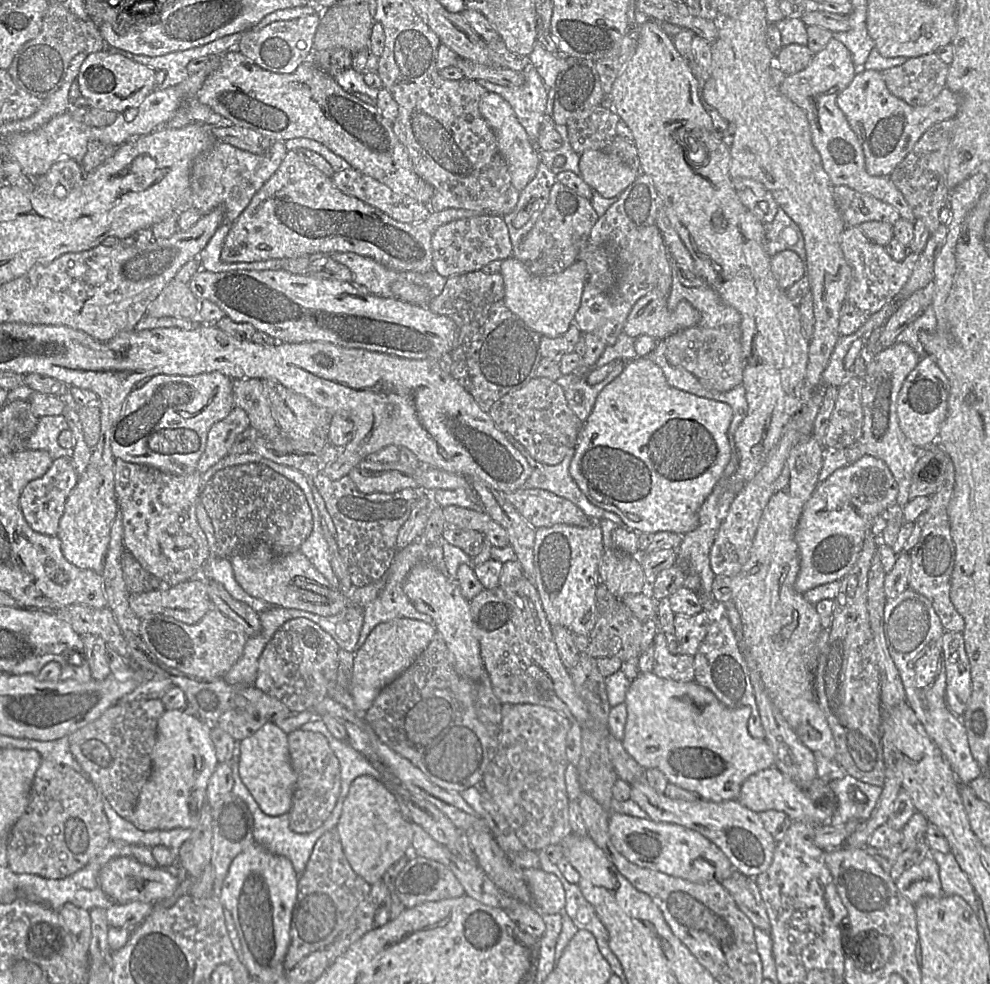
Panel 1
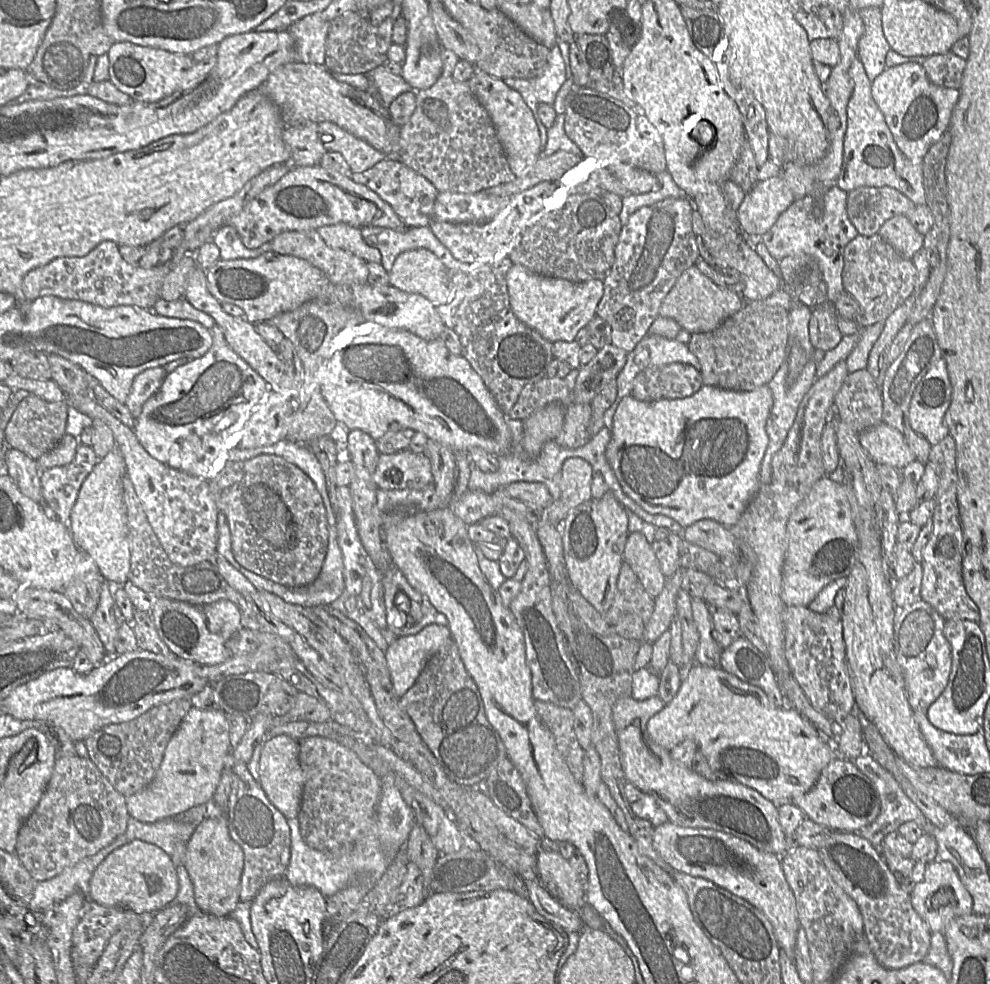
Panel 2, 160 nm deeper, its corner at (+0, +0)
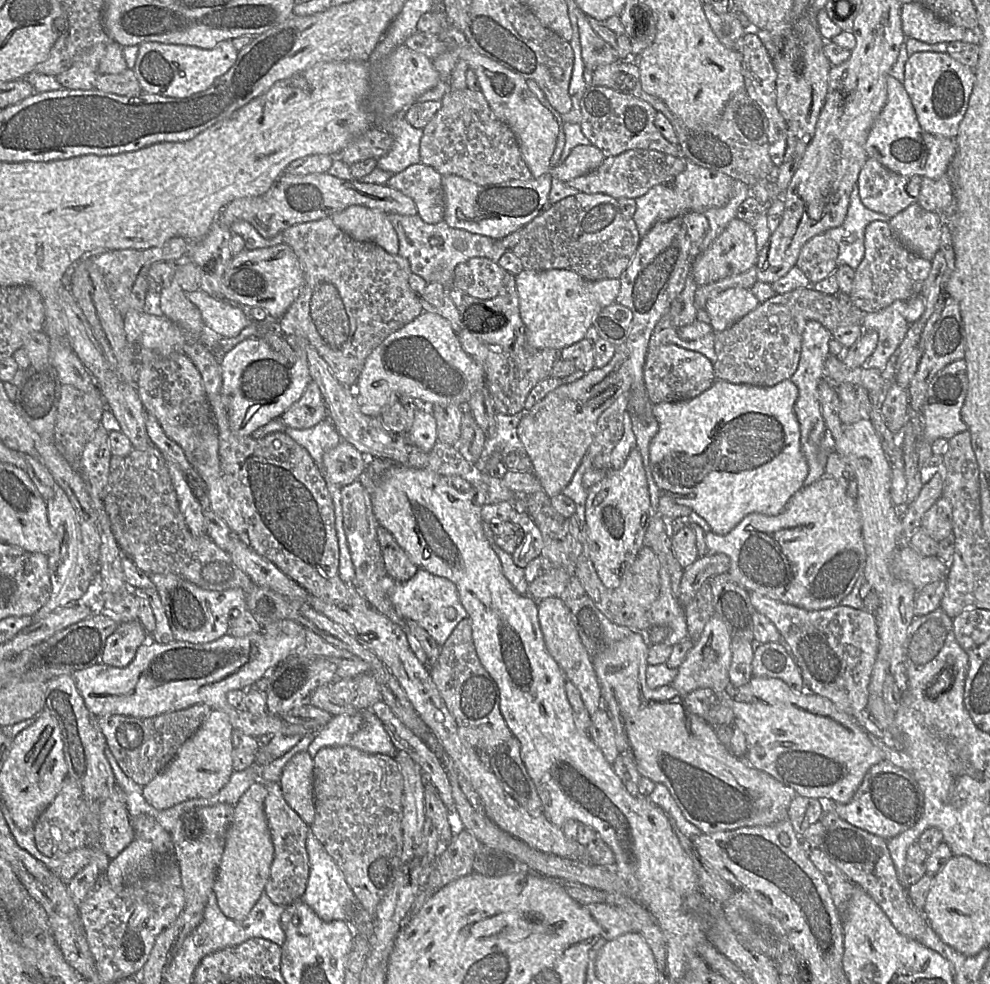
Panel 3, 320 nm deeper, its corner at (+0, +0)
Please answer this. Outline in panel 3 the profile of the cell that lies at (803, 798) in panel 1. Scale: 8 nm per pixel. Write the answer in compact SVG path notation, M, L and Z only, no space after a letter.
M888 760L869 769L849 802L839 804L829 799L820 799L820 801L824 813L828 809L833 809L848 823L886 840L915 826L928 807L928 799L915 777Z

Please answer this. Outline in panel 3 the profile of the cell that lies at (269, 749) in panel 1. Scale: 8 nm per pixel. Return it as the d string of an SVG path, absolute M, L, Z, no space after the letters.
M298 752L287 762L278 782L286 802L308 825L315 817L313 766L309 753Z

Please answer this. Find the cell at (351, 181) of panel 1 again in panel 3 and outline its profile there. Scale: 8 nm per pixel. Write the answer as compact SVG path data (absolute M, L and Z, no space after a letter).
M418 163L394 174L386 185L412 198L424 222L436 224L444 220L445 214L442 179L434 168Z

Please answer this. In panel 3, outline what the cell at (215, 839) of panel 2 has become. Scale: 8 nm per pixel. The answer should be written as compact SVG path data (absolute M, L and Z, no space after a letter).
M266 782L253 783L234 804L225 846L219 863L212 895L223 915L232 920L244 919L264 893L274 845L264 813Z

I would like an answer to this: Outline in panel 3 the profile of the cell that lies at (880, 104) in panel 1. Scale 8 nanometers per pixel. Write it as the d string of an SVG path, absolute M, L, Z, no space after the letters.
M916 52L910 55L902 80L923 130L946 138L955 138L967 110L974 82L974 69L953 59L946 52Z

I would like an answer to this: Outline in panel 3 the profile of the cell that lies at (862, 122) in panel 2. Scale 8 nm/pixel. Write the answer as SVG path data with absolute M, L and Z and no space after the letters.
M888 76L887 102L870 129L865 150L868 158L877 160L901 175L937 179L946 174L957 146L954 138L933 135L923 130L902 81Z

